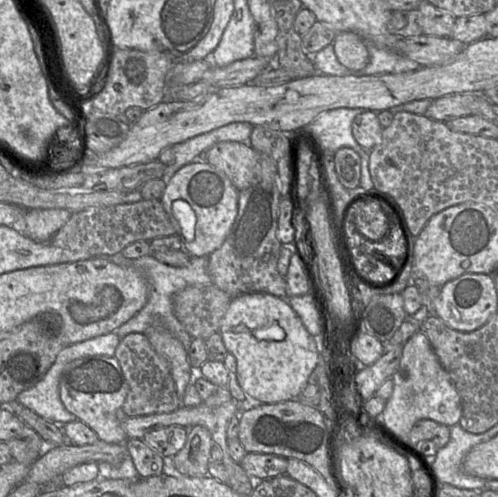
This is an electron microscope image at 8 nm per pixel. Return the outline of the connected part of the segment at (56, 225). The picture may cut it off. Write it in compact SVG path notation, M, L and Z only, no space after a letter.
M27 209L23 216L10 227L36 242L48 242L51 237L69 220L71 212L66 209Z

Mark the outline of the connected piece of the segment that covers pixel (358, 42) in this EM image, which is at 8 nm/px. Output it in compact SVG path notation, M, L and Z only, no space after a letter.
M338 32L333 47L338 61L349 70L363 70L370 61L366 41L358 33Z

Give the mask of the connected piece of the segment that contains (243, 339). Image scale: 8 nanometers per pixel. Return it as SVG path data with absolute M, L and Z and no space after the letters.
M246 293L232 298L219 332L227 352L236 358L240 387L263 404L297 399L319 363L315 339L287 299L268 293Z

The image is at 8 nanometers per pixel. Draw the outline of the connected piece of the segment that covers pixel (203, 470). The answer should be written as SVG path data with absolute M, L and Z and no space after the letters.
M193 426L184 447L173 456L175 468L186 476L208 475L212 444L212 436L207 428Z

